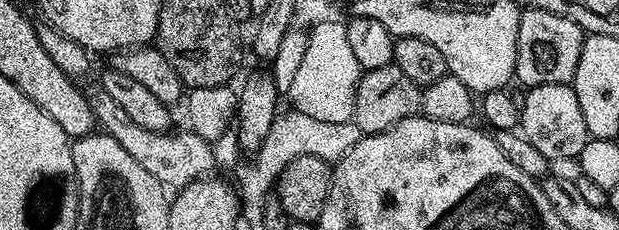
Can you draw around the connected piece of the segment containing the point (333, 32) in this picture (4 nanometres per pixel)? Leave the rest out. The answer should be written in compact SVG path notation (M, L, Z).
M321 20L308 31L309 42L307 54L303 54L303 63L295 73L295 82L291 82L291 90L287 93L288 99L293 99L292 107L305 115L311 115L322 122L347 123L353 119L355 98L357 97L357 83L361 81L363 70L359 62L355 62L355 53L347 43L347 30L342 21Z

